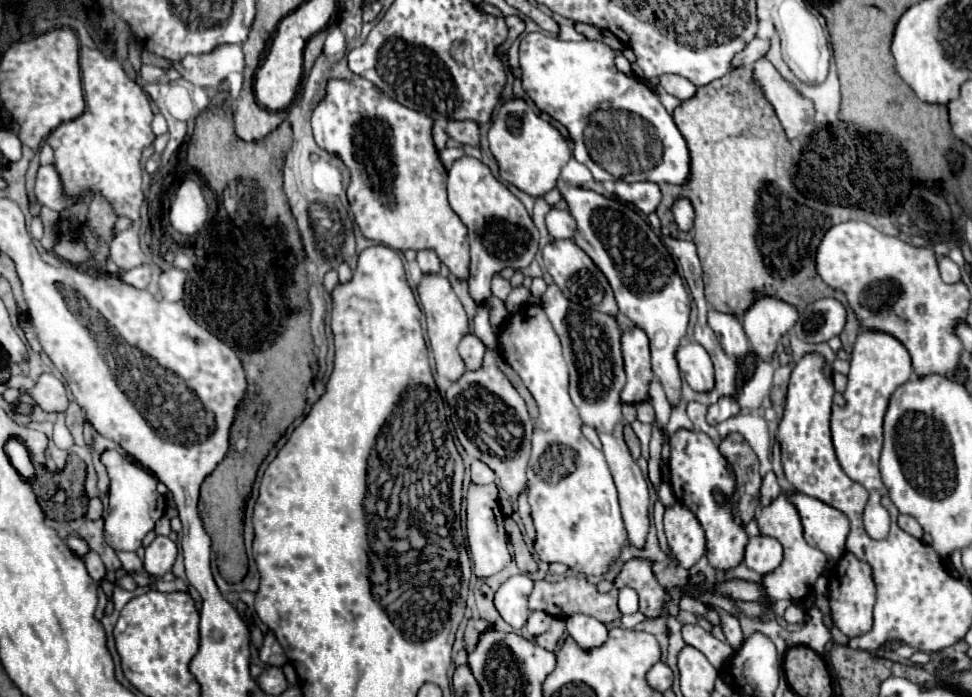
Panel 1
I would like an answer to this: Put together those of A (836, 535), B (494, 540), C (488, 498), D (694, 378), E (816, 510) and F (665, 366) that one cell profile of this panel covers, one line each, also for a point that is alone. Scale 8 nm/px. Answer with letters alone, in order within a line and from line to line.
A E
B C
D
F

